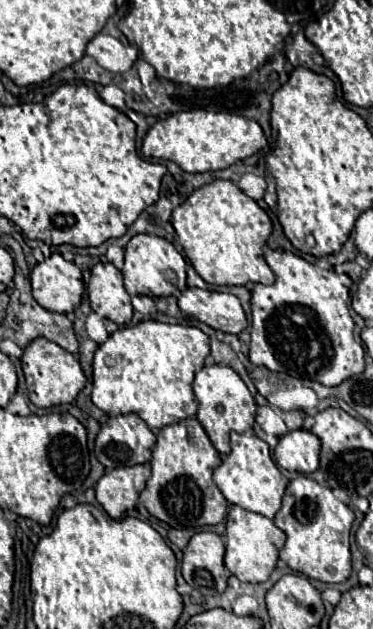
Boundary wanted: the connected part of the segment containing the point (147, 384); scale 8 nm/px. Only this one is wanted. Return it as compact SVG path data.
M153 319L141 321L139 325L133 327L121 327L113 335L109 335L109 339L101 343L99 349L95 351L91 401L107 415L137 413L151 429L161 429L169 423L195 417L197 399L191 389L191 383L193 375L203 367L207 355L209 355L209 337L199 327L167 325Z

